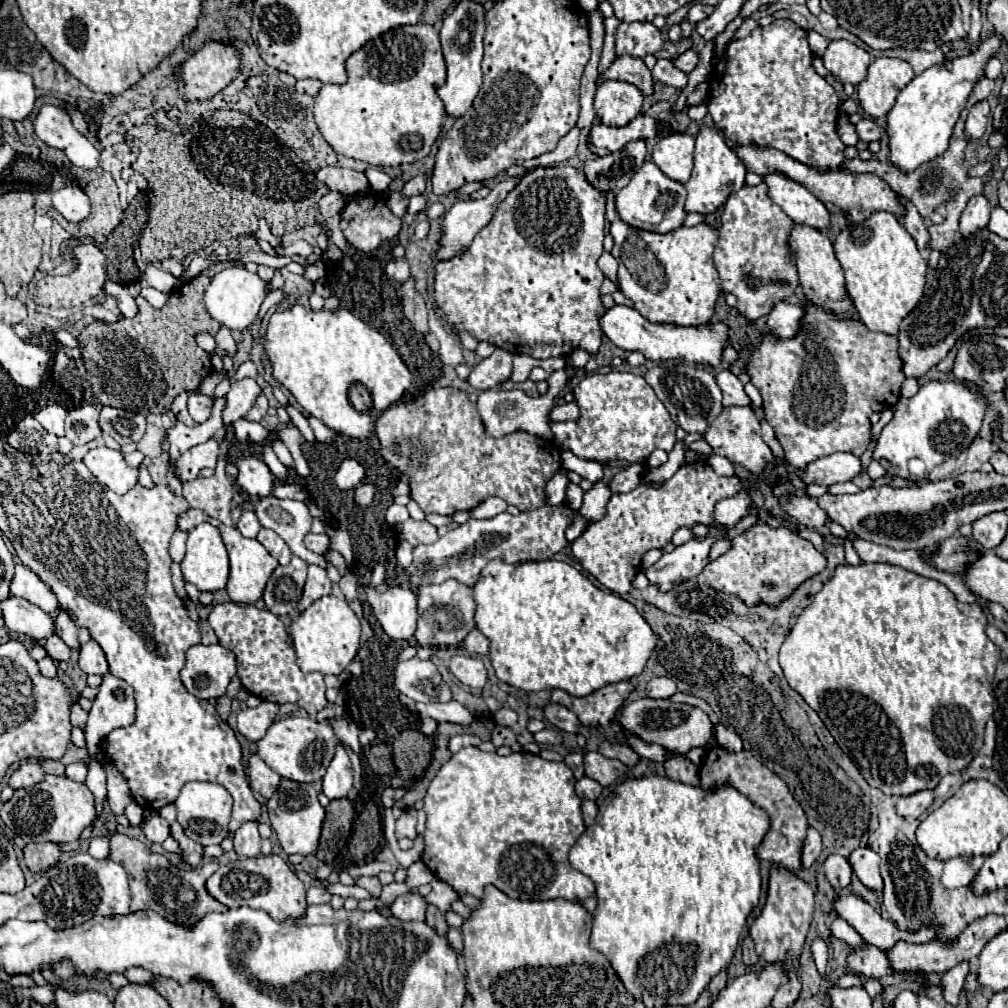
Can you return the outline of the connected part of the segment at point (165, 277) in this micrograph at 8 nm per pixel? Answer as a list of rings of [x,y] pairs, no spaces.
[[[148,264],[146,272],[140,278],[140,284],[142,284],[142,288],[152,286],[152,288],[158,288],[162,292],[172,292],[172,290],[176,290],[180,286],[178,278],[168,274],[168,272],[164,272],[158,264]]]

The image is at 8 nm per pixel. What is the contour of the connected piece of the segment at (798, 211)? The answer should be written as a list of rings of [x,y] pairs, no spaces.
[[[782,172],[764,174],[764,184],[768,186],[770,198],[798,224],[812,226],[816,230],[828,228],[828,210],[826,206],[812,196],[802,184],[786,178]]]

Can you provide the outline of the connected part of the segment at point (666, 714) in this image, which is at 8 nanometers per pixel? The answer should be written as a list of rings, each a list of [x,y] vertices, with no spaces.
[[[642,698],[630,702],[620,718],[622,728],[630,730],[632,734],[640,736],[646,742],[656,742],[674,752],[690,752],[692,748],[706,748],[712,738],[712,722],[702,708],[688,706],[688,704],[672,704],[668,700],[652,700]]]

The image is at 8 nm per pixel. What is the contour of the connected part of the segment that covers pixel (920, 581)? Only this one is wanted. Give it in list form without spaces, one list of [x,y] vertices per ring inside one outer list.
[[[840,564],[836,566],[834,576],[822,586],[820,592],[810,596],[810,604],[798,614],[796,624],[792,626],[790,634],[786,636],[780,648],[780,666],[784,670],[788,684],[806,700],[806,704],[812,710],[818,712],[818,716],[822,718],[822,722],[826,724],[826,728],[842,748],[842,752],[858,766],[866,782],[872,788],[882,790],[884,794],[908,796],[924,788],[936,788],[942,776],[966,768],[982,748],[984,726],[994,712],[992,680],[996,672],[996,646],[990,642],[990,638],[984,632],[986,624],[988,620],[980,604],[960,604],[954,598],[954,594],[938,580],[918,576],[902,566],[892,566],[892,564],[860,564],[860,566]]]

